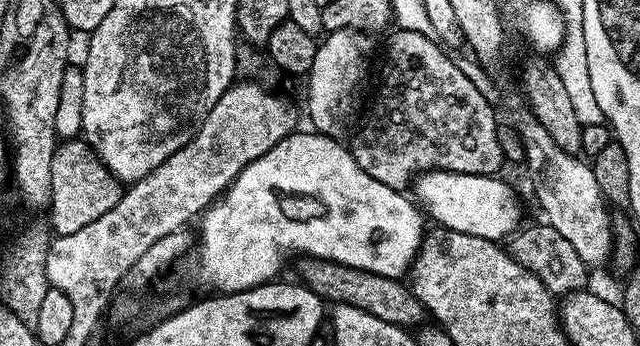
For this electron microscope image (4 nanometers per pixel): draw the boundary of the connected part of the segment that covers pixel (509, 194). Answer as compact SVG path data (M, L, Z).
M428 170L422 171L413 182L413 189L415 188L414 197L418 200L420 205L424 206L429 210L430 214L433 216L434 220L440 227L443 227L446 231L457 231L457 232L464 232L465 235L469 236L480 236L482 239L489 239L491 241L504 241L508 239L511 234L515 232L520 227L521 221L521 212L519 210L519 204L517 202L517 198L512 190L512 188L505 182L503 182L502 177L494 176L494 175L486 175L486 174L469 174L469 173L453 173L451 170Z

